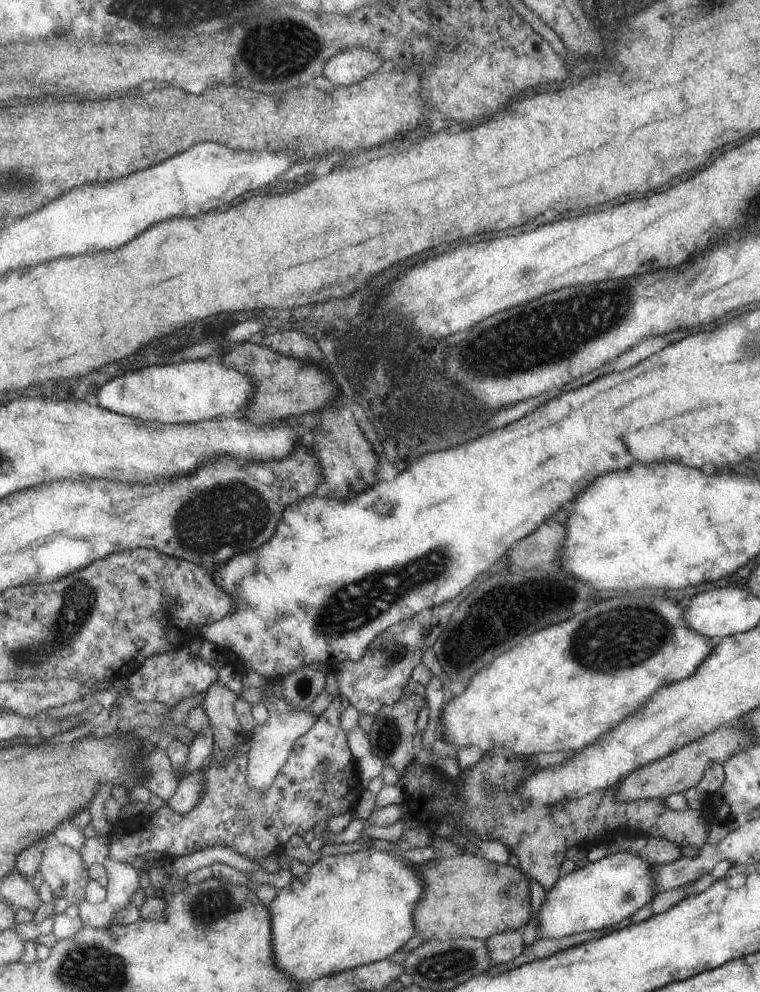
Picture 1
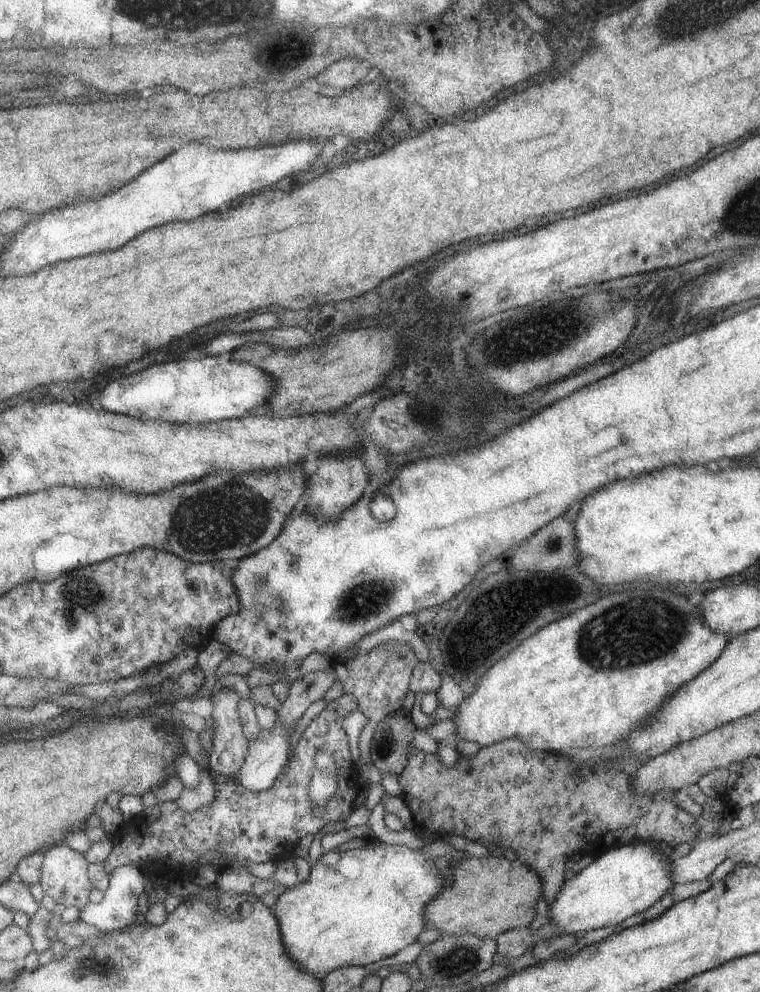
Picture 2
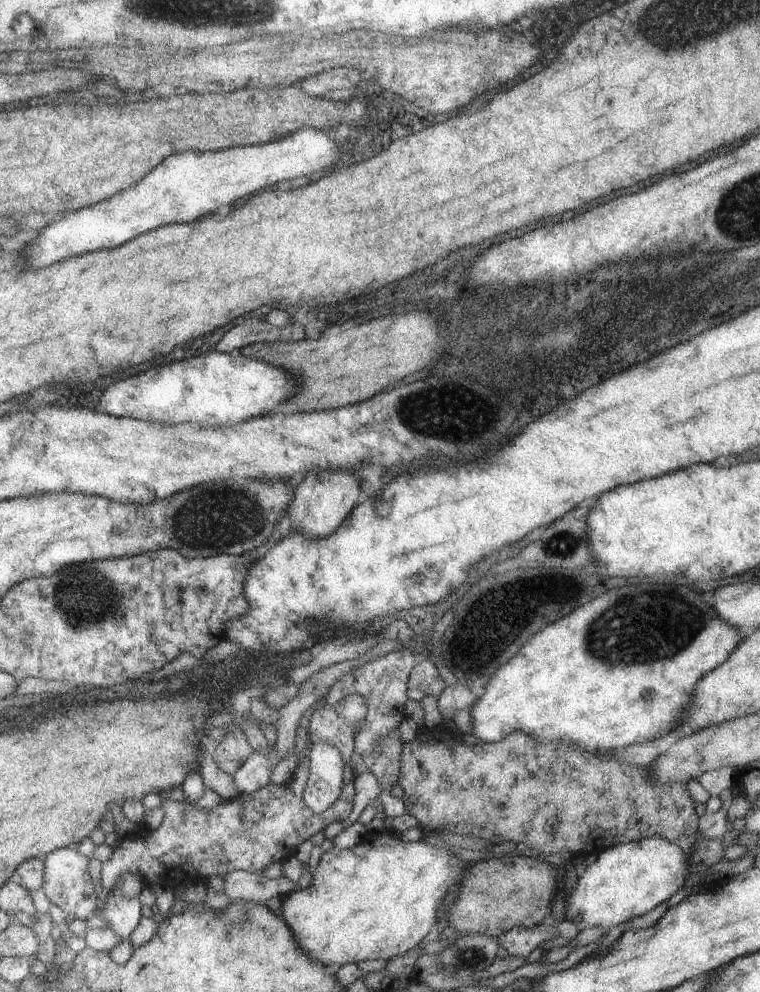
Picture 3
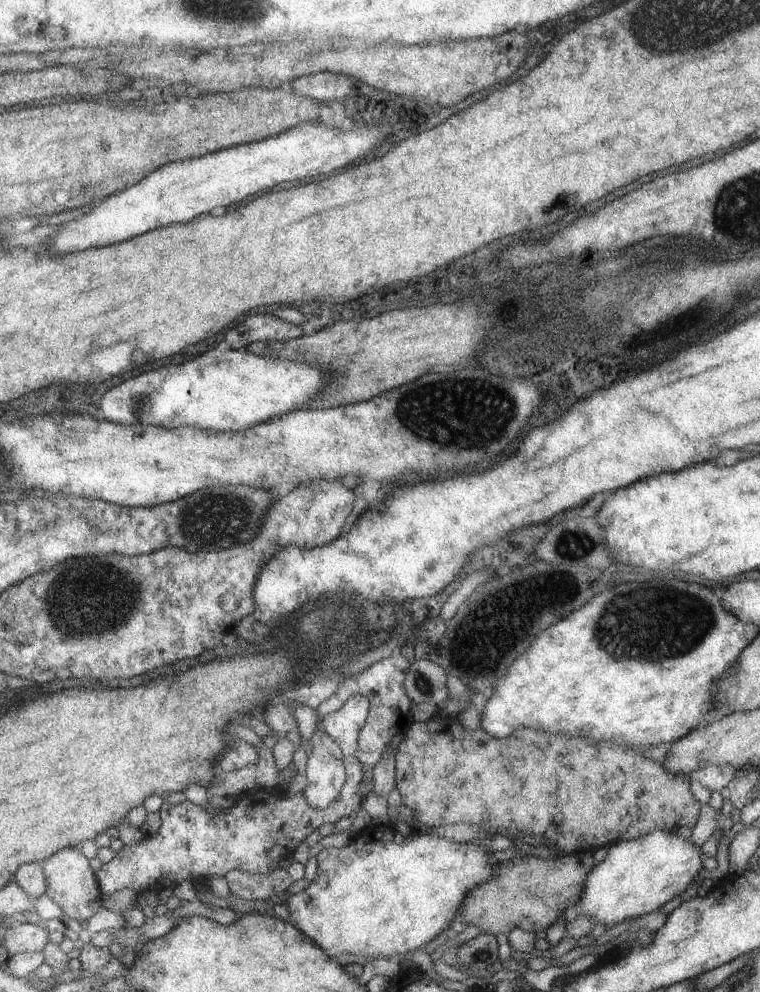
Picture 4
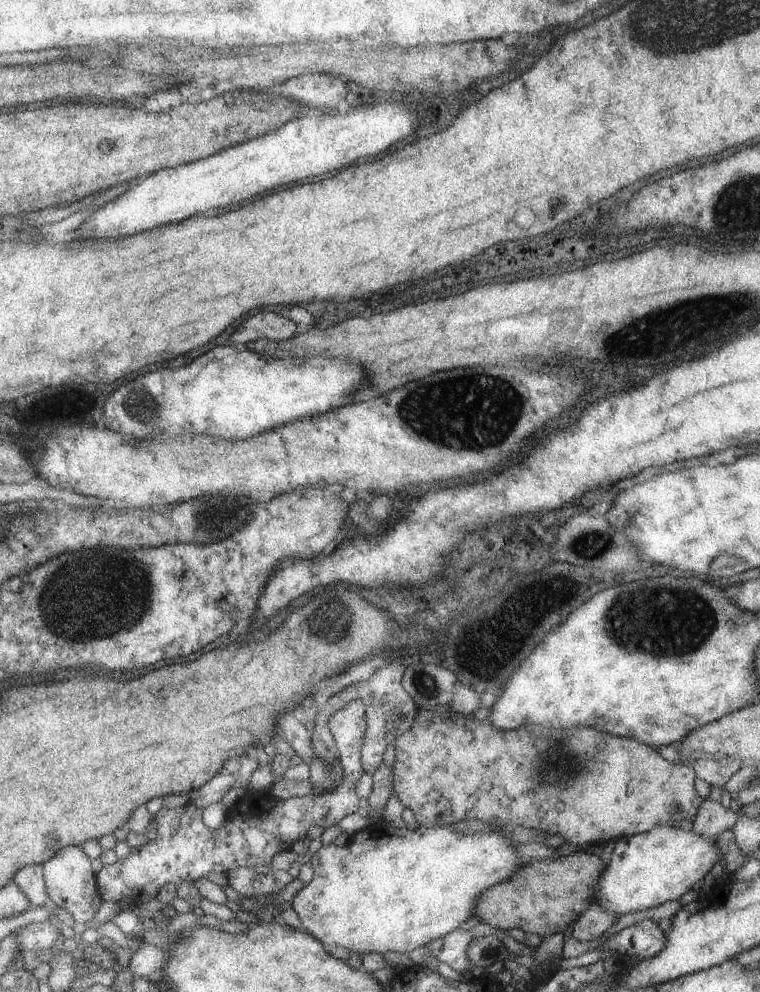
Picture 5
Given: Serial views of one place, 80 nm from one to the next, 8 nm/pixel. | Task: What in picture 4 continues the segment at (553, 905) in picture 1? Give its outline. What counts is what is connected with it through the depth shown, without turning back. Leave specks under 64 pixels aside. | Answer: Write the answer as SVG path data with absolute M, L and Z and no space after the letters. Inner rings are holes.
M654 830L636 839L611 843L606 849L603 860L596 862L585 875L580 895L575 902L577 915L586 916L594 923L603 924L606 927L660 908L673 896L680 895L702 870L701 851L691 841L684 840L677 832Z

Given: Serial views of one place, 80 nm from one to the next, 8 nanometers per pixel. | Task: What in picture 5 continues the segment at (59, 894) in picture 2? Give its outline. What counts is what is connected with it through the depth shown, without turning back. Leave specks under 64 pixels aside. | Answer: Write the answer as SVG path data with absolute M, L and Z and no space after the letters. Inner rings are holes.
M78 845L64 846L49 860L42 863L42 873L47 896L62 913L69 914L75 922L84 924L91 921L99 906L101 895L97 888L96 873L92 869L92 859Z

